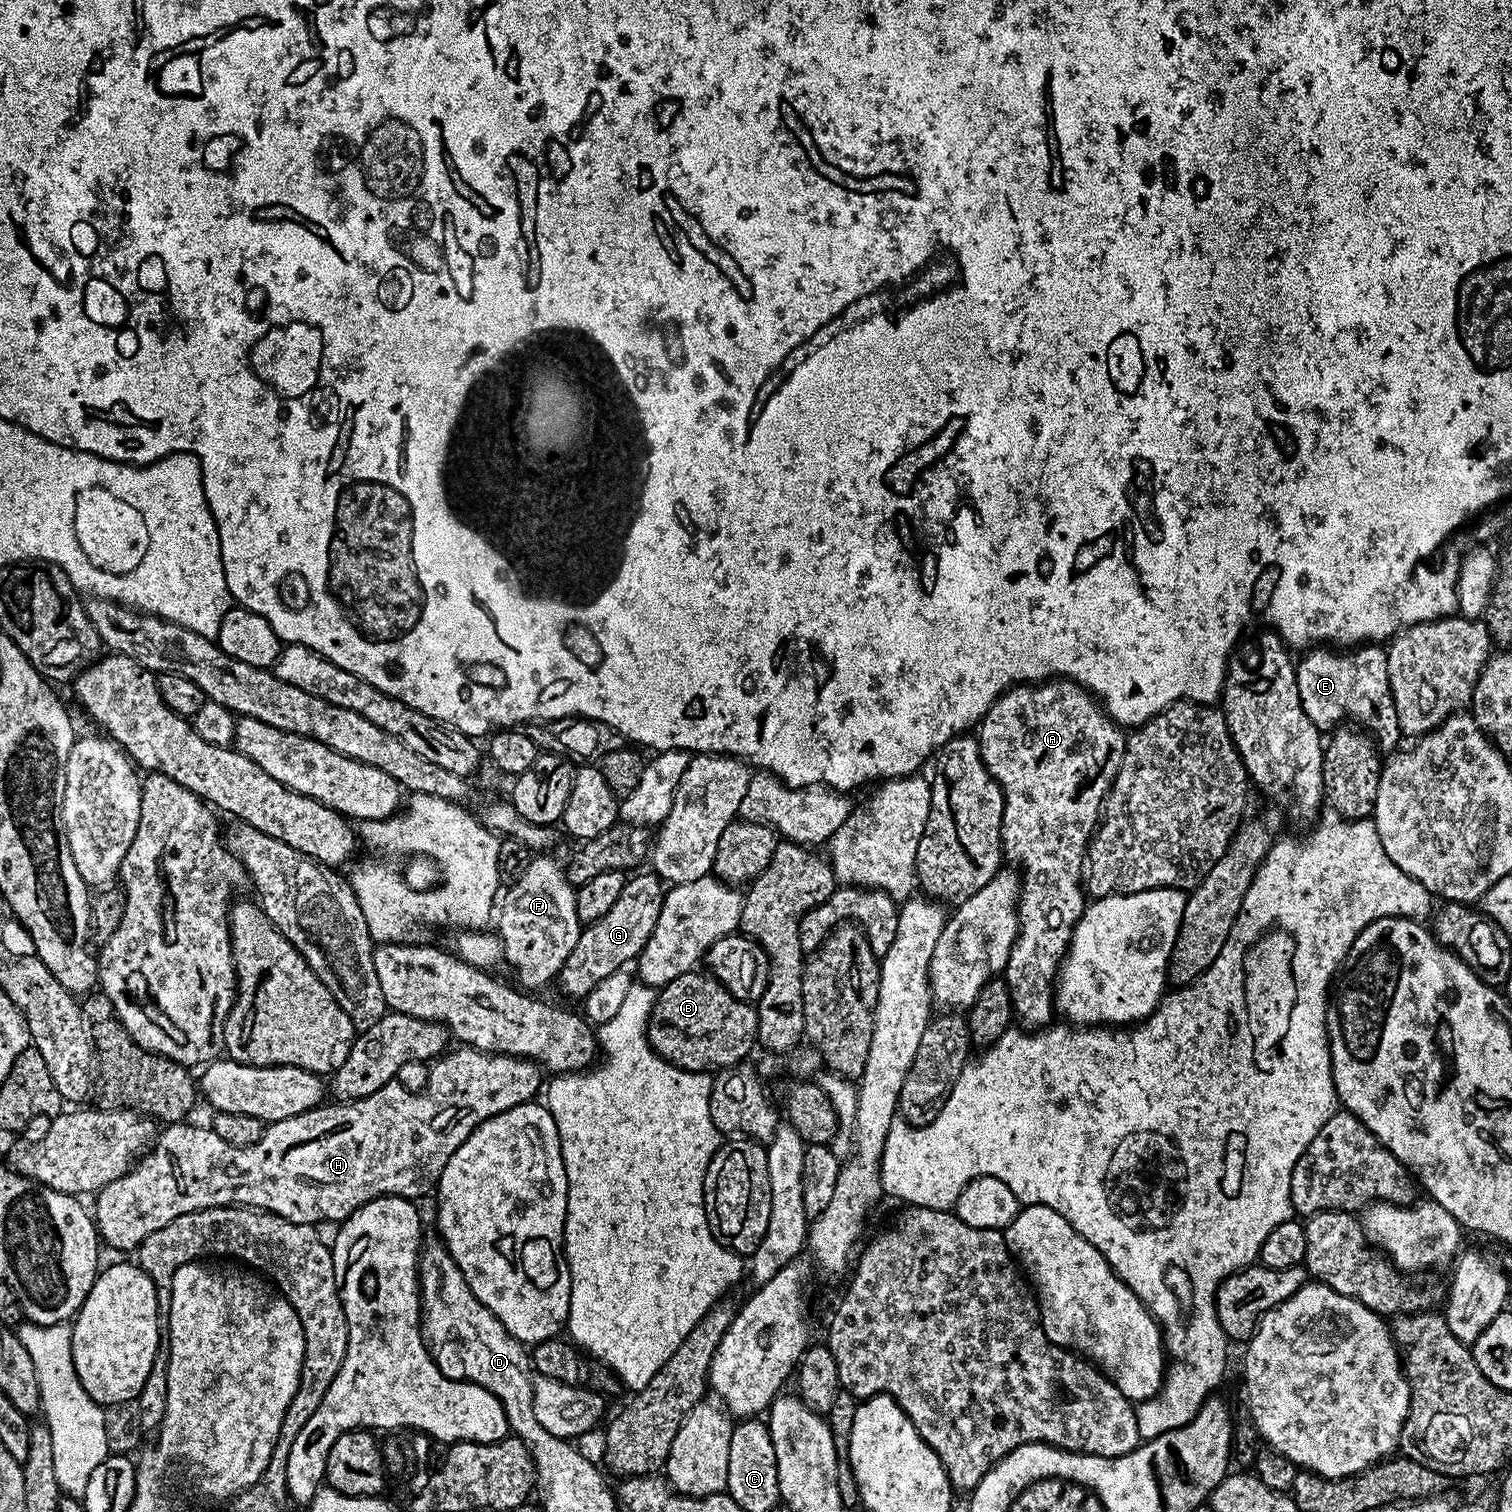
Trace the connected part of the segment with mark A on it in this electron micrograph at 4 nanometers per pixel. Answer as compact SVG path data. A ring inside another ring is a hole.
M1053 678L1035 684L1018 684L1001 694L990 706L990 710L984 715L978 725L978 743L980 746L980 757L998 786L1004 791L1004 809L1002 810L1002 838L1000 846L1002 856L1008 860L1022 873L1020 876L1020 898L1016 902L1016 941L1010 950L1008 964L1004 967L1002 978L1008 984L1008 993L1012 999L1012 1010L1015 1019L1025 1029L1040 1030L1051 1025L1052 1012L1054 1013L1054 981L1060 971L1064 955L1068 952L1068 944L1072 941L1072 931L1084 914L1086 907L1086 888L1082 883L1082 877L1086 872L1086 857L1088 855L1088 844L1092 841L1092 834L1096 831L1096 825L1100 822L1100 814L1104 806L1104 797L1112 788L1114 778L1122 766L1124 757L1124 745L1126 743L1125 733L1121 725L1117 724L1103 707L1098 703L1097 697L1067 678Z

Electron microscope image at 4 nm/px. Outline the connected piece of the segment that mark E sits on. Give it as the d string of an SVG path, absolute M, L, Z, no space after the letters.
M1376 642L1336 650L1340 652L1331 652L1328 648L1331 647L1313 646L1301 655L1304 656L1301 660L1295 661L1298 698L1302 698L1306 718L1316 728L1332 730L1343 721L1340 720L1343 716L1349 716L1352 719L1349 721L1370 733L1381 753L1391 753L1401 743L1402 733L1390 690L1387 651Z

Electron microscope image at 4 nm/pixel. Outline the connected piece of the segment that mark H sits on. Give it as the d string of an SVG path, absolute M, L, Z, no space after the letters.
M460 1046L457 1049L457 1052L449 1051L447 1054L441 1055L429 1067L428 1084L424 1087L422 1094L406 1090L401 1084L393 1082L382 1086L382 1090L374 1090L374 1094L370 1094L361 1100L332 1102L329 1103L329 1108L327 1106L311 1108L310 1111L302 1116L291 1116L290 1118L271 1121L265 1127L264 1133L260 1135L258 1142L245 1144L242 1148L234 1146L230 1142L222 1142L222 1138L218 1138L218 1134L214 1134L212 1127L207 1125L198 1126L189 1121L165 1125L153 1141L152 1147L136 1163L133 1163L126 1175L123 1175L122 1178L107 1181L102 1186L104 1188L96 1200L96 1212L94 1208L94 1223L101 1241L107 1247L109 1245L122 1252L128 1250L132 1252L139 1247L141 1241L147 1238L151 1232L162 1230L162 1226L168 1225L174 1218L181 1217L182 1214L200 1212L202 1209L221 1206L251 1206L260 1211L274 1212L277 1216L286 1218L295 1224L315 1226L322 1220L343 1222L348 1219L350 1214L358 1211L363 1204L376 1200L379 1196L400 1196L403 1200L419 1201L419 1196L424 1196L427 1192L429 1195L436 1185L440 1183L440 1175L446 1166L446 1162L450 1162L454 1150L458 1150L458 1146L462 1146L462 1142L466 1142L466 1138L478 1125L500 1112L510 1110L519 1104L529 1103L535 1097L532 1095L540 1088L540 1072L542 1073L542 1068L534 1060L526 1060L518 1056L480 1052L476 1048L467 1046Z

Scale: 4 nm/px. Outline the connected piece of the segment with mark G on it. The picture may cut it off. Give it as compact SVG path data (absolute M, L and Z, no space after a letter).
M644 871L636 874L641 876L633 880L632 877L625 879L618 902L614 902L602 918L587 925L581 931L578 942L574 942L574 950L570 950L570 958L566 958L558 977L560 988L566 995L585 998L604 978L631 965L646 946L654 930L654 922L658 922L666 888L659 876Z

